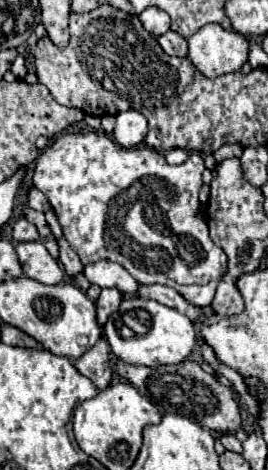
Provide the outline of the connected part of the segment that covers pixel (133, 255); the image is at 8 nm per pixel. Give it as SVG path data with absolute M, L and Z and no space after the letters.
M103 130L85 134L68 132L60 135L38 157L32 181L50 201L66 241L84 265L100 259L116 261L138 283L168 285L188 303L202 309L212 303L214 291L228 269L226 253L212 243L208 225L202 219L196 219L196 209L200 205L198 191L202 187L200 177L204 169L204 159L196 151L192 151L182 165L172 167L162 153L150 147L124 149Z

